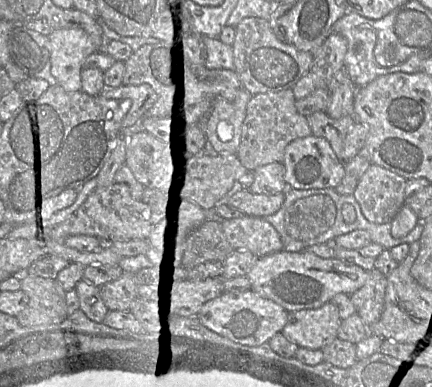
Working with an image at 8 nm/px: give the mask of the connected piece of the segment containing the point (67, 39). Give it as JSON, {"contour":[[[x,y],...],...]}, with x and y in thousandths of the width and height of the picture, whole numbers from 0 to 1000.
{"contour":[[[188,72],[123,75],[111,90],[118,189],[153,235],[190,233],[188,186],[199,150],[229,132],[213,93]]]}

